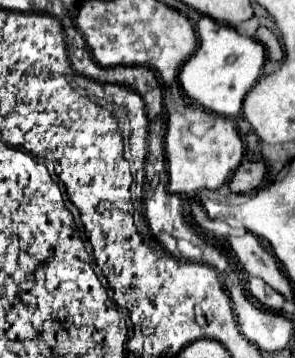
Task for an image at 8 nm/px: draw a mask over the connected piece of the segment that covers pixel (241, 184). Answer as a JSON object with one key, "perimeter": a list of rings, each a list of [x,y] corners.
{"perimeter":[[[243,160],[229,182],[229,190],[241,194],[251,192],[259,188],[263,178],[265,178],[265,164],[261,160]]]}

